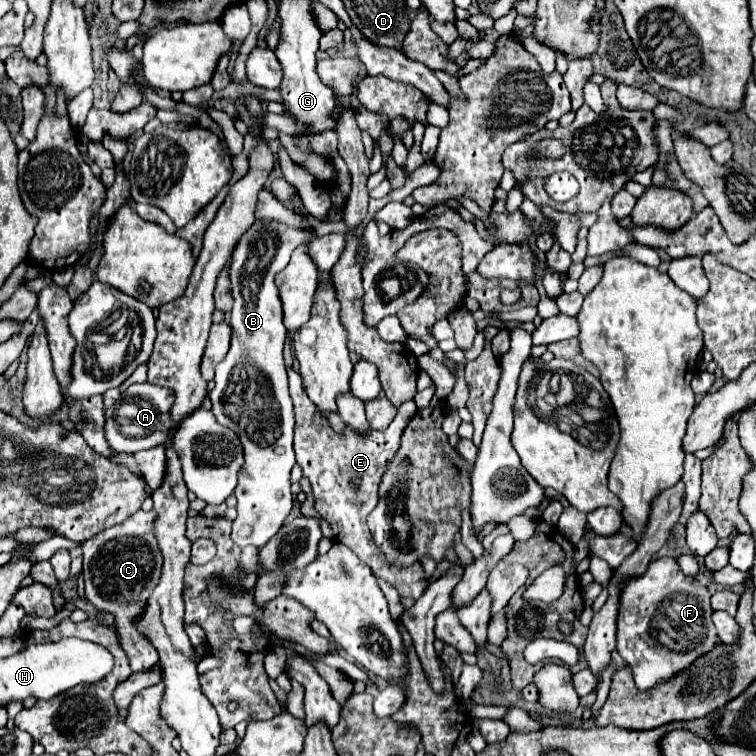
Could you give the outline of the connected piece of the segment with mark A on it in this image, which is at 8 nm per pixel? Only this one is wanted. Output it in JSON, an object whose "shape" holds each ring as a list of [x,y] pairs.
{"shape":[[[132,384],[124,390],[116,402],[116,406],[106,410],[106,424],[104,424],[104,438],[112,444],[116,452],[138,452],[160,446],[168,438],[168,424],[170,424],[170,406],[174,402],[174,394],[168,388],[154,386],[154,384]]]}

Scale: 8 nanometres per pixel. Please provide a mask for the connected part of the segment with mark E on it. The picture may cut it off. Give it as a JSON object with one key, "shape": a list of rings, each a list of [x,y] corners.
{"shape":[[[290,368],[288,378],[290,378],[290,396],[294,400],[294,412],[296,412],[296,426],[294,426],[296,462],[302,466],[304,476],[308,476],[312,484],[314,508],[324,520],[328,520],[336,540],[346,544],[362,562],[366,562],[378,578],[394,586],[400,592],[400,596],[410,596],[418,600],[426,590],[426,578],[420,564],[404,570],[390,568],[380,548],[376,548],[376,544],[372,542],[370,530],[366,526],[366,518],[378,502],[380,476],[386,468],[386,462],[398,450],[400,434],[404,426],[416,414],[416,402],[408,400],[402,406],[398,406],[398,414],[386,430],[370,428],[368,432],[354,432],[350,430],[350,426],[346,426],[344,432],[338,434],[326,418],[320,418],[320,414],[316,414],[314,402],[304,394],[304,386],[300,382],[298,370]]]}

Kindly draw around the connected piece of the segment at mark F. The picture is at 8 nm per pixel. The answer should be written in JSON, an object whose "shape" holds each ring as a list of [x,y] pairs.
{"shape":[[[656,558],[640,578],[620,584],[620,610],[616,618],[616,650],[634,674],[638,690],[650,690],[684,672],[696,658],[718,644],[712,626],[710,592],[698,580],[684,576],[674,558]]]}

